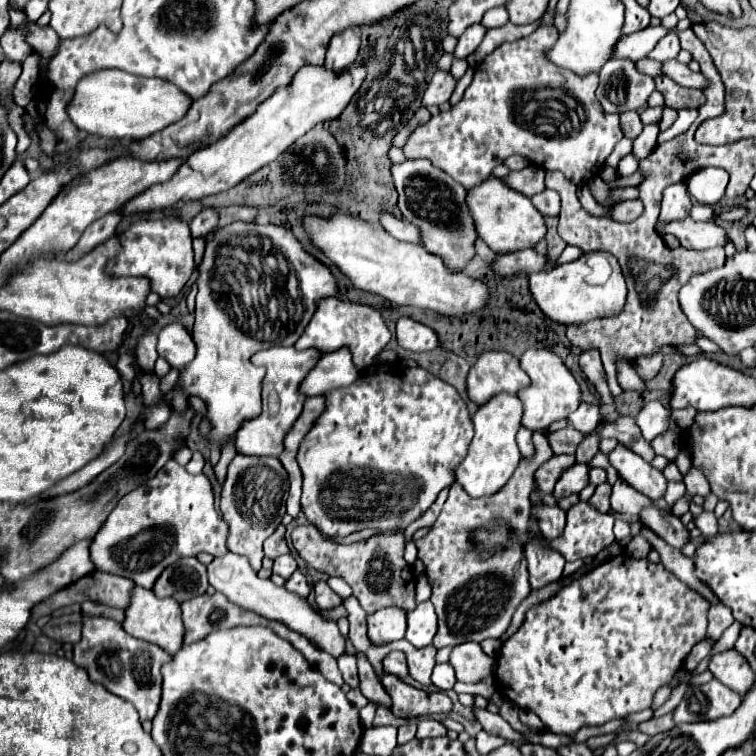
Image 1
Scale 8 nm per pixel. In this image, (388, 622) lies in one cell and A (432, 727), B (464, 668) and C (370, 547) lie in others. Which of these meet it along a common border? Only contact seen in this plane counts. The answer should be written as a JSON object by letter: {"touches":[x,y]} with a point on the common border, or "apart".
{"A":"apart","B":"apart","C":{"touches":[389,606]}}

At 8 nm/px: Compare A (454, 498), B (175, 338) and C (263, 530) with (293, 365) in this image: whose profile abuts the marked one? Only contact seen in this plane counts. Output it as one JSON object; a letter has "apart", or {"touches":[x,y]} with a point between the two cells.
{"A":"apart","B":"apart","C":{"touches":[256,456]}}

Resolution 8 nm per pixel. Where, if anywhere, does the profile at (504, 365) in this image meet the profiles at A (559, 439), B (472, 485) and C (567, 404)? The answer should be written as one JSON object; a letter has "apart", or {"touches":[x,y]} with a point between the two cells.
{"A":"apart","B":{"touches":[497,395]},"C":{"touches":[526,373]}}

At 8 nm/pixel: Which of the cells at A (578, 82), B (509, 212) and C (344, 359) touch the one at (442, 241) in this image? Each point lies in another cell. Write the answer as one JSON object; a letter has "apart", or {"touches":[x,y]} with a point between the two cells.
{"A":{"touches":[440,169]},"B":{"touches":[470,214]},"C":"apart"}

